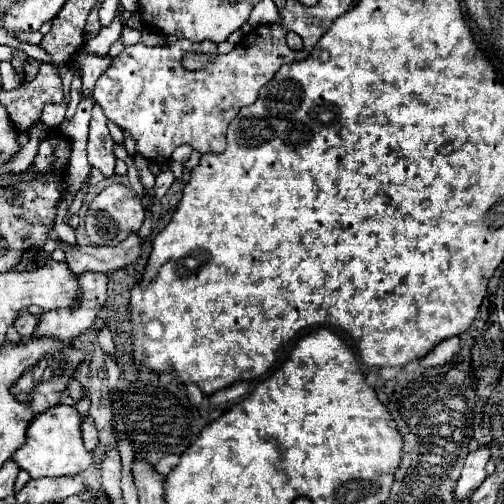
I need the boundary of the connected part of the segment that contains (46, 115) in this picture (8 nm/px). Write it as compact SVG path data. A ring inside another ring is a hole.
M62 101L60 104L46 104L43 107L40 122L48 127L60 125L65 120L67 104Z

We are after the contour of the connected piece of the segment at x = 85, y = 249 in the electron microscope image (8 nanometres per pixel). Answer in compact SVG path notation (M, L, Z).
M130 234L122 244L118 246L68 246L62 240L54 242L48 240L44 244L46 252L52 252L56 248L56 244L60 244L66 252L68 258L68 266L74 274L82 274L82 272L112 272L118 268L124 268L132 262L136 262L142 254L142 238L138 234Z

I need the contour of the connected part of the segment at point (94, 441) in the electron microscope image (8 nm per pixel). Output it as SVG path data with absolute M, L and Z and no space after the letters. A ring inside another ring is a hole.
M90 418L82 422L82 436L84 436L84 444L88 450L94 450L98 446L98 428Z

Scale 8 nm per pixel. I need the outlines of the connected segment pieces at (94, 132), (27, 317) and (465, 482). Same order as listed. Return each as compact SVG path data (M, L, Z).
M94 112L92 116L92 126L88 136L88 162L92 168L98 168L106 176L114 174L116 166L114 140L108 132L106 118L102 116L102 112Z
M24 314L24 316L16 318L14 328L18 330L18 334L22 338L30 338L30 334L34 334L34 330L38 326L38 320L40 320L40 314Z
M480 446L476 452L470 452L464 460L464 468L462 468L462 476L456 482L456 498L464 500L466 496L472 496L472 492L482 484L482 480L486 478L486 462L490 460L492 450L490 446Z

